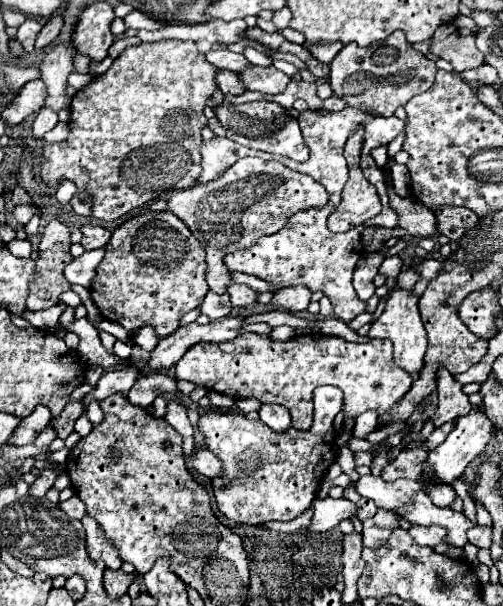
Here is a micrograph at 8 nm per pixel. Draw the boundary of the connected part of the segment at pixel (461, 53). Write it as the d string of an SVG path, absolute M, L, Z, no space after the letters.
M458 29L444 41L434 41L430 45L430 53L450 61L456 71L476 69L484 63L484 55L476 49L476 37L468 29Z

